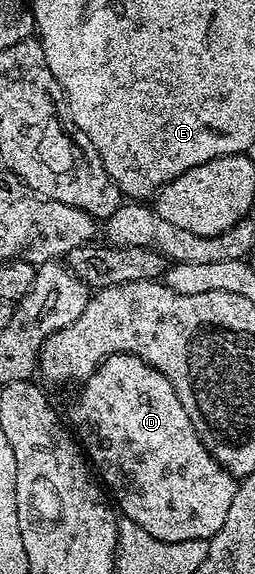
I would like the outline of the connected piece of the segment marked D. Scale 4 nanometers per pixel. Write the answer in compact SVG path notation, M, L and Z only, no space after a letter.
M116 353L110 357L106 357L104 361L98 364L91 376L84 378L81 394L77 397L77 402L69 409L68 420L73 420L72 428L75 430L76 440L79 442L84 456L87 458L90 466L95 470L96 476L99 478L100 484L111 494L112 500L115 502L116 508L121 509L124 520L133 521L139 527L143 527L143 531L147 531L147 535L151 535L160 541L167 543L183 543L184 541L209 541L219 531L219 527L223 527L223 523L227 523L227 511L231 511L231 499L235 499L235 491L237 490L239 481L221 466L211 454L208 453L207 447L199 439L196 434L195 427L191 423L191 419L187 419L187 411L183 411L183 403L179 403L179 395L175 395L175 387L171 387L171 383L165 378L163 373L155 371L155 367L151 367L143 359L139 359L135 355L127 355L126 353Z

